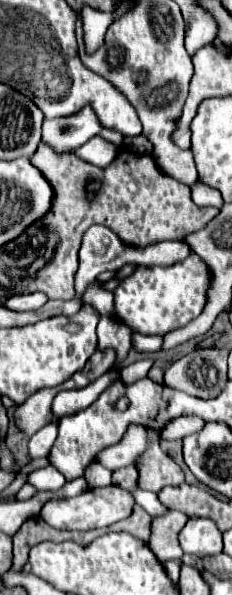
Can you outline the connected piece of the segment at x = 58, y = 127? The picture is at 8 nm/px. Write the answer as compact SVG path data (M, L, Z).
M90 106L70 118L46 120L42 126L42 142L50 142L56 150L76 150L96 134L102 134L114 144L122 144L122 136L118 132L102 130L102 126L98 126L98 118L94 118Z

